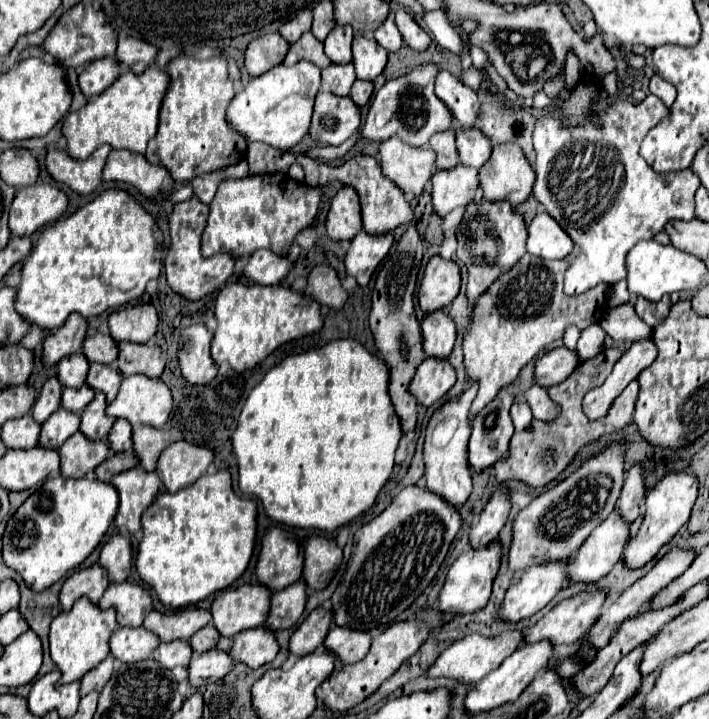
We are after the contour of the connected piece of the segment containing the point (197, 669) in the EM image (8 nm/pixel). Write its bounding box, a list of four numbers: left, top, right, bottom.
[189,648,235,688]

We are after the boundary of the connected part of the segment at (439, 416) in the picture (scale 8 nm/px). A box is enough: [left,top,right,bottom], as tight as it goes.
[423,382,477,506]

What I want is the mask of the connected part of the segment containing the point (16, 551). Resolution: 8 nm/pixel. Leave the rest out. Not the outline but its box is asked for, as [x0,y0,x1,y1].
[3,478,119,590]

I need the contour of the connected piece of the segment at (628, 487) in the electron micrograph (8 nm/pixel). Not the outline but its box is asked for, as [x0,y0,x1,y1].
[619,462,645,522]

